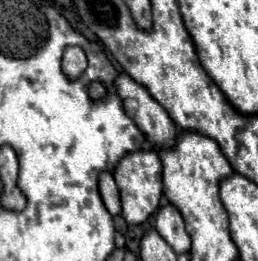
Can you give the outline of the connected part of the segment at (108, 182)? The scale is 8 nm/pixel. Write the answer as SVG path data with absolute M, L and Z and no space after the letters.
M110 173L100 175L100 195L102 195L106 209L112 215L118 215L120 213L120 193L118 193L118 187L116 187L114 177Z

